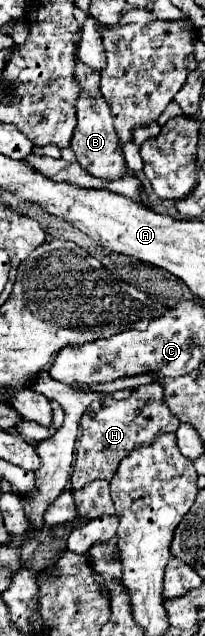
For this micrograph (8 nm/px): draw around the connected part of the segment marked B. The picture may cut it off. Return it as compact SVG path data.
M78 61L76 63L76 79L82 87L82 95L76 103L78 125L74 129L74 137L72 137L70 147L76 153L76 159L86 173L90 173L92 177L98 177L98 179L114 181L116 177L126 175L128 167L126 167L124 153L122 153L122 147L118 143L118 137L116 137L116 131L114 131L114 125L112 125L110 107L100 93L100 73L84 67L84 63Z

